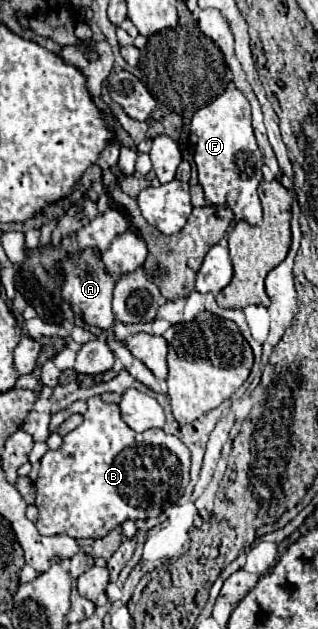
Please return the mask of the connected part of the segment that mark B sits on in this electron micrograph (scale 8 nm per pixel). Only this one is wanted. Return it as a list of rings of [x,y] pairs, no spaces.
[[[92,397],[86,401],[88,411],[84,413],[84,423],[78,425],[64,437],[64,443],[56,451],[48,451],[42,457],[36,487],[36,507],[40,517],[36,521],[36,529],[40,535],[70,535],[74,539],[80,537],[106,537],[114,527],[124,521],[150,519],[164,513],[168,505],[174,505],[190,481],[190,451],[188,447],[174,435],[162,429],[148,429],[144,433],[132,431],[124,419],[120,417],[120,407],[114,403],[104,403],[100,397]]]

